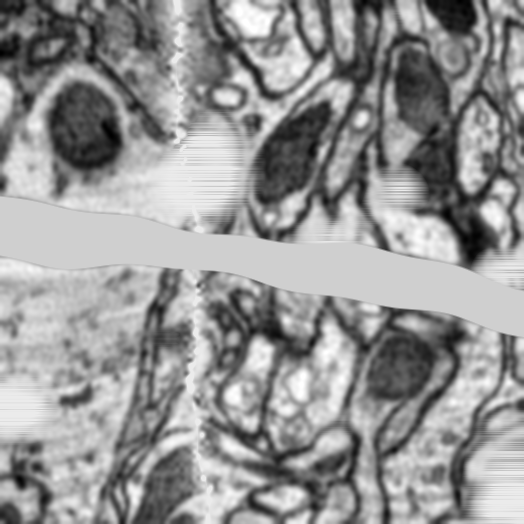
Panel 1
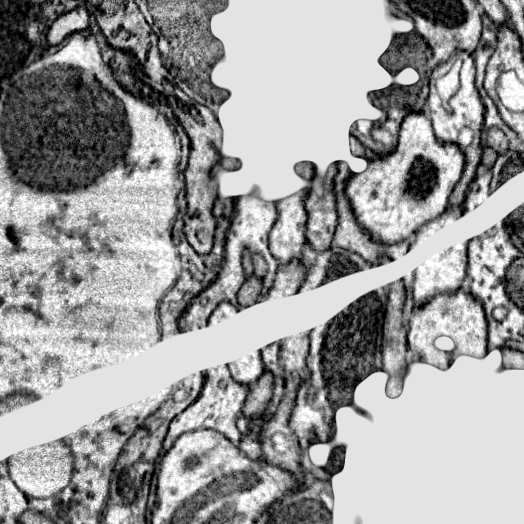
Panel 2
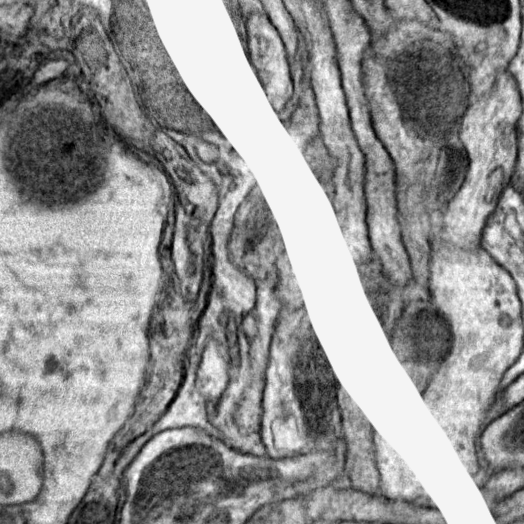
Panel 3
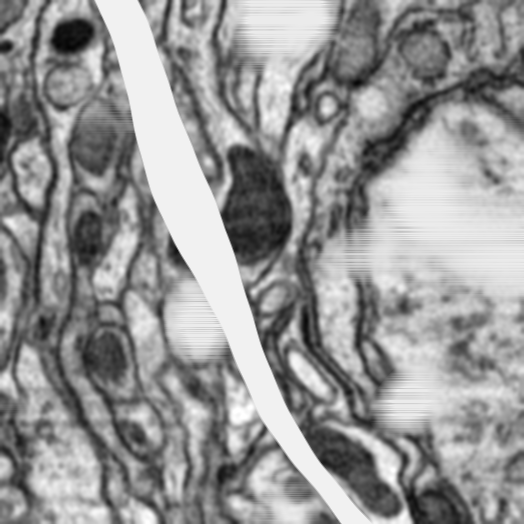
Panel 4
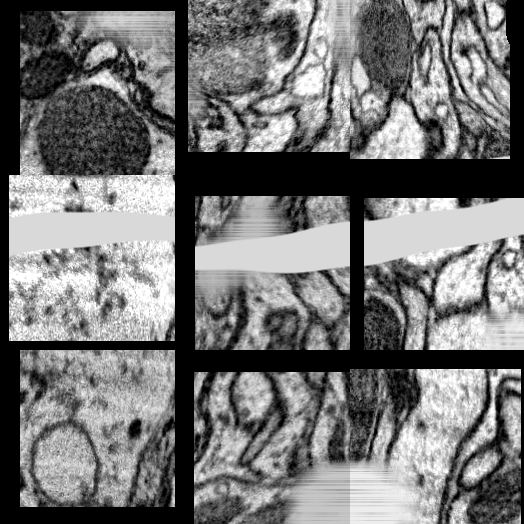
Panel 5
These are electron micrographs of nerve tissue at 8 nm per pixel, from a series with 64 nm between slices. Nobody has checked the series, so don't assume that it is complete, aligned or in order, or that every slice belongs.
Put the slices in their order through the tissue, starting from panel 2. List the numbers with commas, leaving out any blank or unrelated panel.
2, 5, 3, 1, 4

